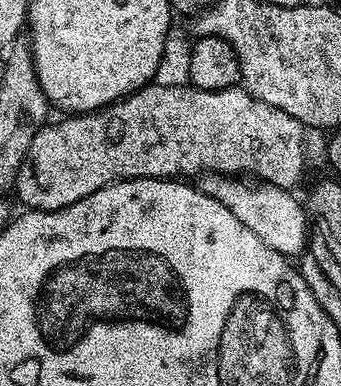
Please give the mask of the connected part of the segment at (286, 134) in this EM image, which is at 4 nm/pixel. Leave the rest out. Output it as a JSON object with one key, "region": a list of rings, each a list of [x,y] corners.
{"region":[[[151,82],[146,85],[145,88],[140,89],[140,91],[134,93],[133,96],[125,97],[107,107],[105,110],[99,110],[96,112],[87,112],[85,114],[74,114],[69,118],[62,118],[66,120],[58,120],[53,124],[53,122],[47,122],[38,129],[38,133],[32,138],[30,143],[30,151],[26,153],[26,158],[22,162],[22,167],[18,170],[18,179],[16,181],[16,193],[20,199],[26,203],[25,207],[30,210],[37,210],[39,212],[55,212],[61,208],[67,208],[72,206],[72,202],[80,202],[80,198],[88,198],[88,194],[96,194],[96,190],[100,190],[106,184],[115,184],[121,180],[135,180],[136,178],[156,178],[157,180],[165,180],[167,178],[194,178],[190,176],[195,176],[195,178],[201,177],[203,174],[221,174],[224,176],[232,176],[235,178],[253,178],[258,182],[265,182],[267,184],[274,184],[277,188],[284,188],[287,190],[293,189],[294,183],[302,176],[302,171],[306,168],[306,136],[307,133],[304,131],[304,125],[301,124],[296,118],[292,118],[292,114],[284,114],[284,110],[279,108],[273,108],[268,106],[268,102],[260,102],[254,97],[251,92],[247,92],[245,88],[239,86],[236,88],[225,88],[224,90],[200,90],[191,86],[189,83],[183,82],[183,84],[158,84],[159,82]]]}

